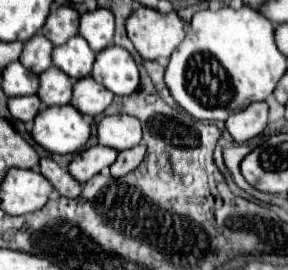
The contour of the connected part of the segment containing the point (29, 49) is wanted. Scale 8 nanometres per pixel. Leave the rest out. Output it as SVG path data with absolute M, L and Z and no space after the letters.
M39 34L39 36L35 36L35 40L29 40L25 44L19 62L25 68L29 68L31 72L41 74L41 72L45 72L53 64L51 52L53 52L53 44L43 34Z

